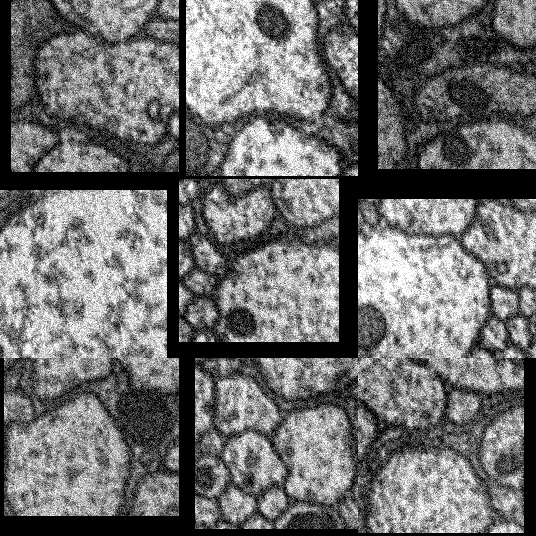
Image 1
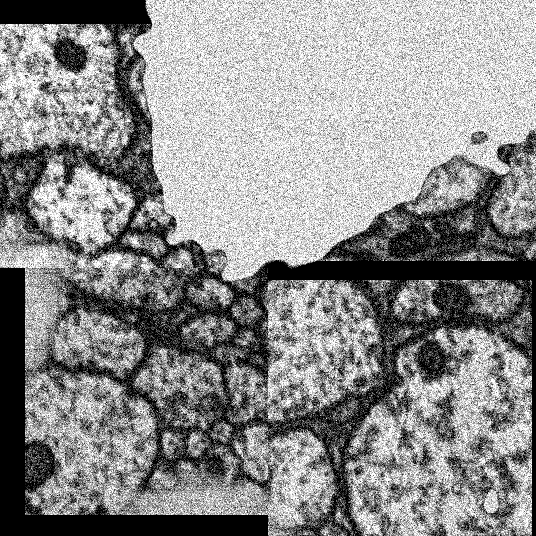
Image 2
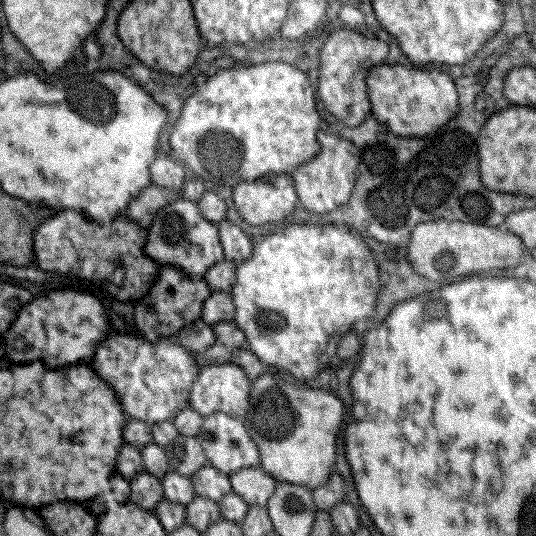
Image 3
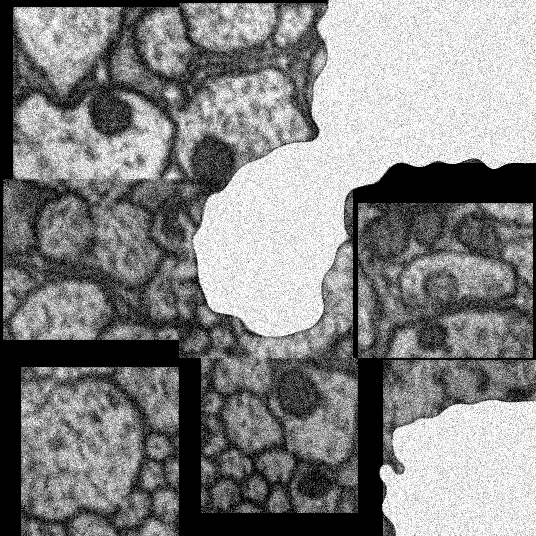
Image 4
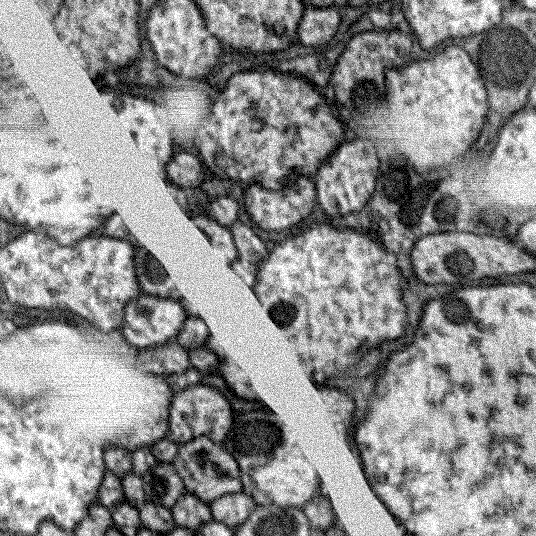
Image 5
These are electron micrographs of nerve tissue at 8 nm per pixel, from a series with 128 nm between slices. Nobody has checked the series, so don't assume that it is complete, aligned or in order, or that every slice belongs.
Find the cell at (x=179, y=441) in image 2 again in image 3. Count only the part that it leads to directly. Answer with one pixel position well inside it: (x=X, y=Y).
(x=137, y=433)

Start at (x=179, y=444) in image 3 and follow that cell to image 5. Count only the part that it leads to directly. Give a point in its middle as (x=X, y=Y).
(x=164, y=486)

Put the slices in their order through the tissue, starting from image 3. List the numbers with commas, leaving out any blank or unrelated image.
3, 4, 5, 1, 2

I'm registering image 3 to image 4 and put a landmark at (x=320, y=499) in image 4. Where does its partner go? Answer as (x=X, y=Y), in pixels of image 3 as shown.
(x=299, y=523)

